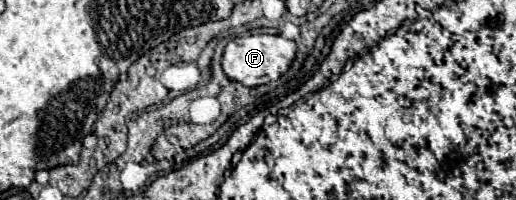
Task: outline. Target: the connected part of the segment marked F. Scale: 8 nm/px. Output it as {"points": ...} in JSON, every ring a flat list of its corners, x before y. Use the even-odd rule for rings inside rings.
{"points":[[259,34,259,36,245,36,231,40,225,46,221,64,231,80,241,82,243,86,261,86,283,76,289,70,291,62,295,60,295,54,297,54,297,44,293,40,287,40,283,36]]}

